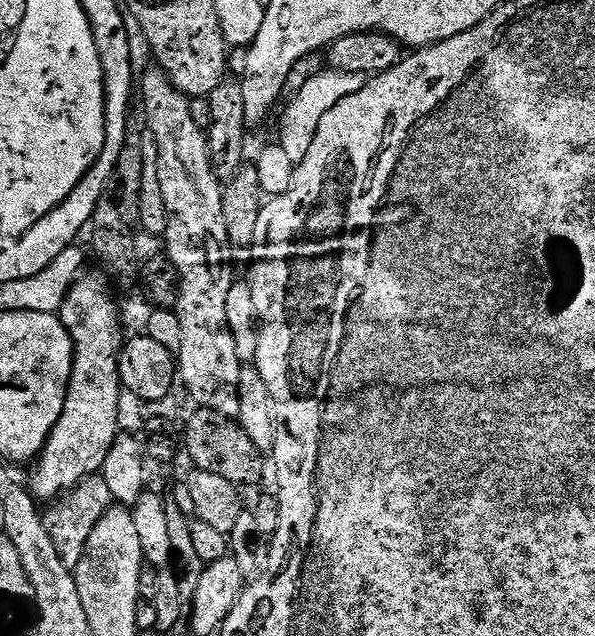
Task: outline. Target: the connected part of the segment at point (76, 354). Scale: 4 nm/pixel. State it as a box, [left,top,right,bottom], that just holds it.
[30,272,126,503]

